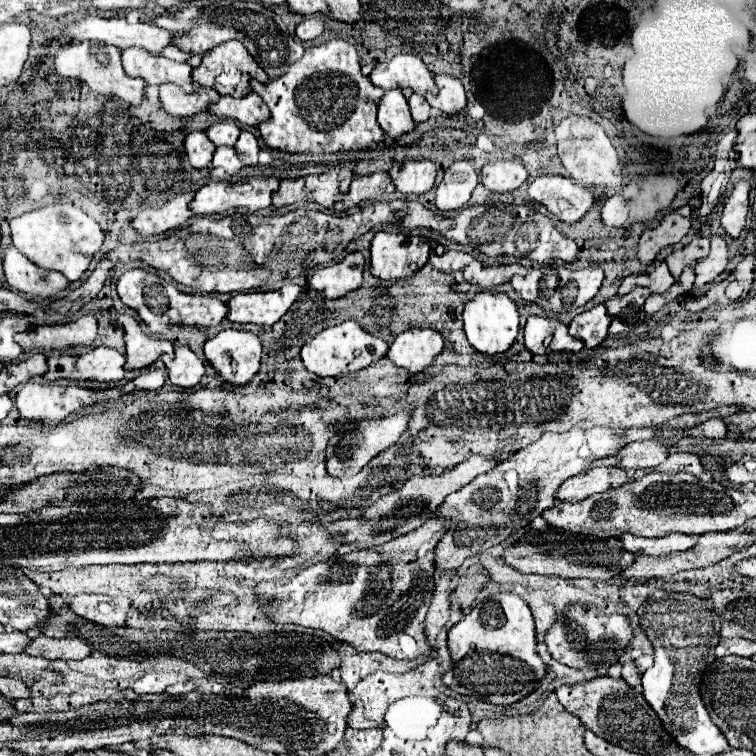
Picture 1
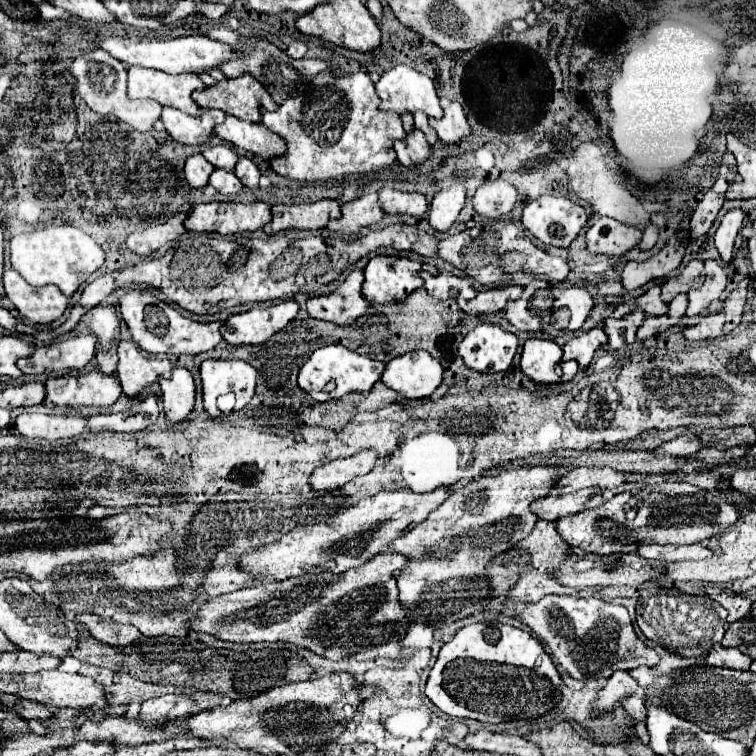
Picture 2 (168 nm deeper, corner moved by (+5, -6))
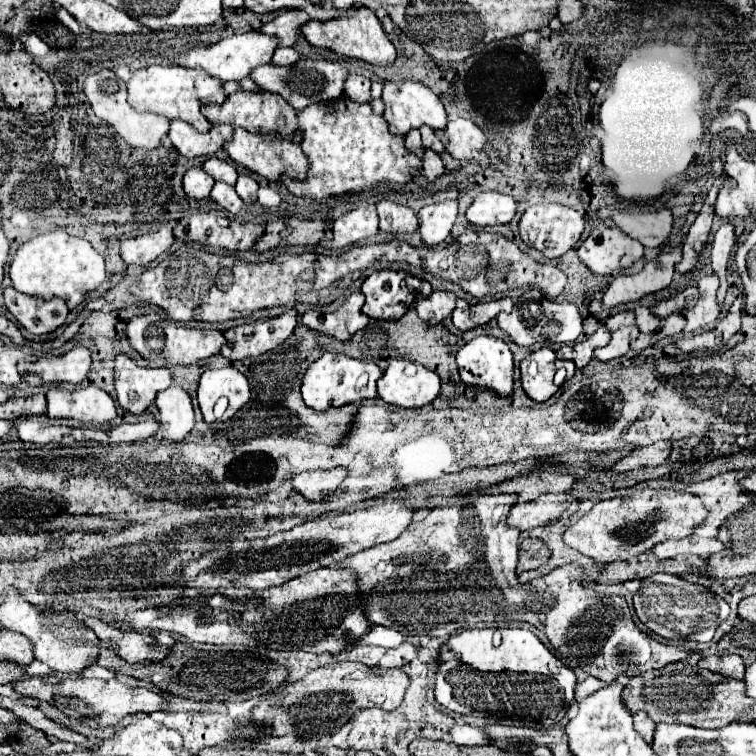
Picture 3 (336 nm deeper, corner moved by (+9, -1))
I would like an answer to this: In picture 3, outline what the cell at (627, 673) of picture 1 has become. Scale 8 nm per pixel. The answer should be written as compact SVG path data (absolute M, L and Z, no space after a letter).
M637 713L633 717L635 721L635 729L641 733L641 737L651 745L653 743L653 733L655 733L655 723L649 719L647 713Z

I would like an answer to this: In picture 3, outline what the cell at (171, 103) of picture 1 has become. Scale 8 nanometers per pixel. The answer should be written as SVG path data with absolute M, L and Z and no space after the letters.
M171 121L169 139L173 147L189 159L197 157L211 157L219 149L223 149L225 141L231 141L233 127L231 125L213 125L209 133L197 133L191 125L185 125L183 121Z

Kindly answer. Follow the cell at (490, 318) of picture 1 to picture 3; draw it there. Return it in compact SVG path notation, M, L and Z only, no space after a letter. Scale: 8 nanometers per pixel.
M475 337L467 345L463 345L457 353L457 367L459 377L469 387L481 387L487 391L493 391L497 397L509 397L513 393L513 355L505 341L497 337Z

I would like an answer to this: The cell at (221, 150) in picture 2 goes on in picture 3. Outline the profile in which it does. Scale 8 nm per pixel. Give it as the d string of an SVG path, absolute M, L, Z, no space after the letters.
M211 157L205 161L203 165L205 173L209 173L215 181L225 181L227 185L235 187L235 181L237 181L237 169L233 163L227 163L227 161L221 161L217 157Z

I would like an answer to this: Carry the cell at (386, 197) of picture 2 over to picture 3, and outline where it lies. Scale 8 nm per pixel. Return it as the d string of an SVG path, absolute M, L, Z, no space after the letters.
M379 201L377 203L379 213L379 231L383 233L413 233L419 227L417 215L399 203L393 201Z

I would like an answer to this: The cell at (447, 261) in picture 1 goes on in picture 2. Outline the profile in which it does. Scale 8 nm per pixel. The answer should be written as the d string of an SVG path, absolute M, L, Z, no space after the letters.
M423 272L421 278L425 280L425 290L427 290L429 294L433 294L435 298L441 298L441 300L459 294L459 290L467 284L465 278L455 276L455 274L451 274L451 272L441 272L441 274L437 274L437 276L433 276L433 274L429 274L429 272Z

